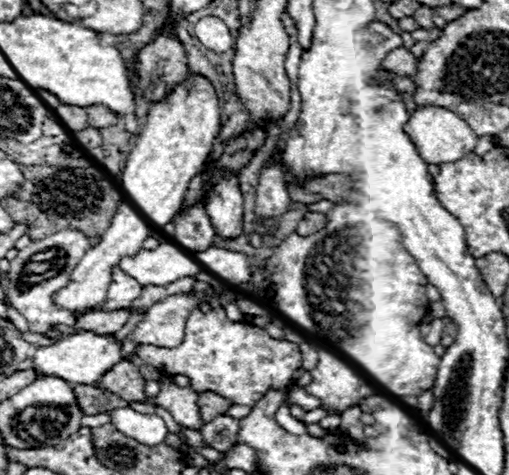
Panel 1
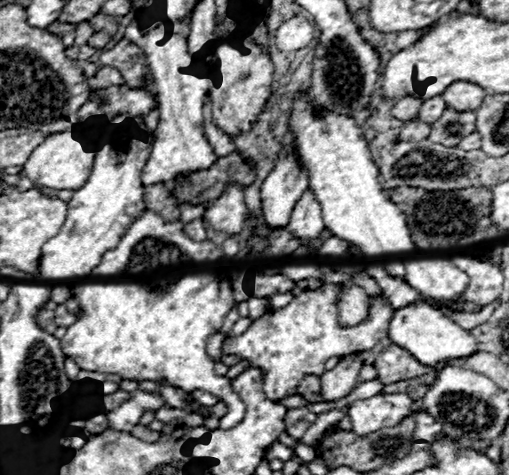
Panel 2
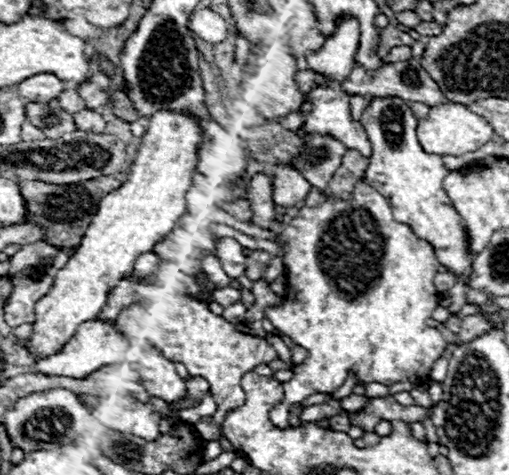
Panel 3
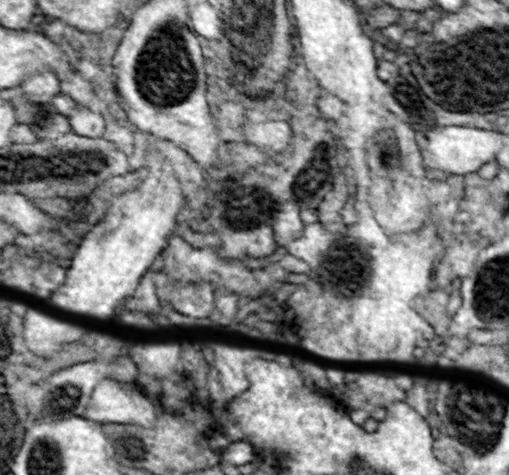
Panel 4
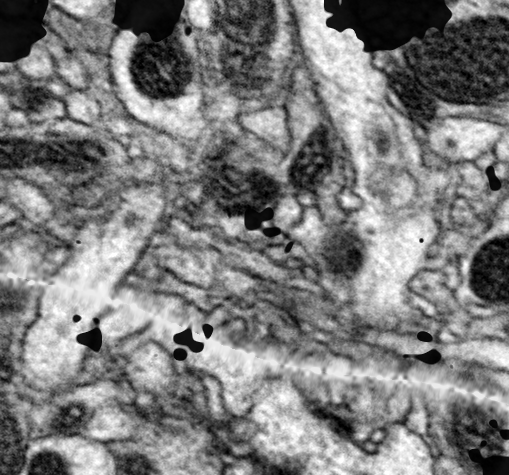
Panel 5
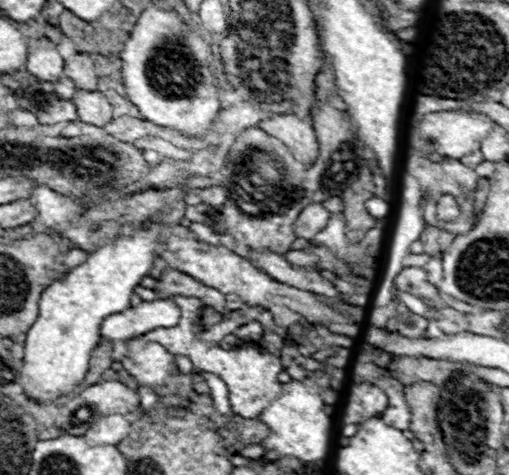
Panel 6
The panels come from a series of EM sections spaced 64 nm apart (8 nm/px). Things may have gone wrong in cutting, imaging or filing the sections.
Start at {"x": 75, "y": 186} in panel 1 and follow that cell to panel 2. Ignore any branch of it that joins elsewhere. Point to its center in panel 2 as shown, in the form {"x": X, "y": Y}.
{"x": 442, "y": 226}

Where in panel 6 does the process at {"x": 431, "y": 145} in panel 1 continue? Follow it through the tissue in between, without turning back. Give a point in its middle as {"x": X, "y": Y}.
{"x": 454, "y": 134}

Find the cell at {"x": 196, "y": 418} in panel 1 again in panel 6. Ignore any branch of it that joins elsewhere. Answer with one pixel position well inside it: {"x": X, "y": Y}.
{"x": 148, "y": 362}

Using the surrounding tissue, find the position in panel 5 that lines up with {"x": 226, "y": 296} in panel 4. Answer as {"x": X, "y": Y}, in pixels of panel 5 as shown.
{"x": 226, "y": 271}

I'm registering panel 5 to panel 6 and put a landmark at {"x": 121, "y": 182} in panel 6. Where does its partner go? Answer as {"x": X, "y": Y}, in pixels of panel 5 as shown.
{"x": 105, "y": 179}

